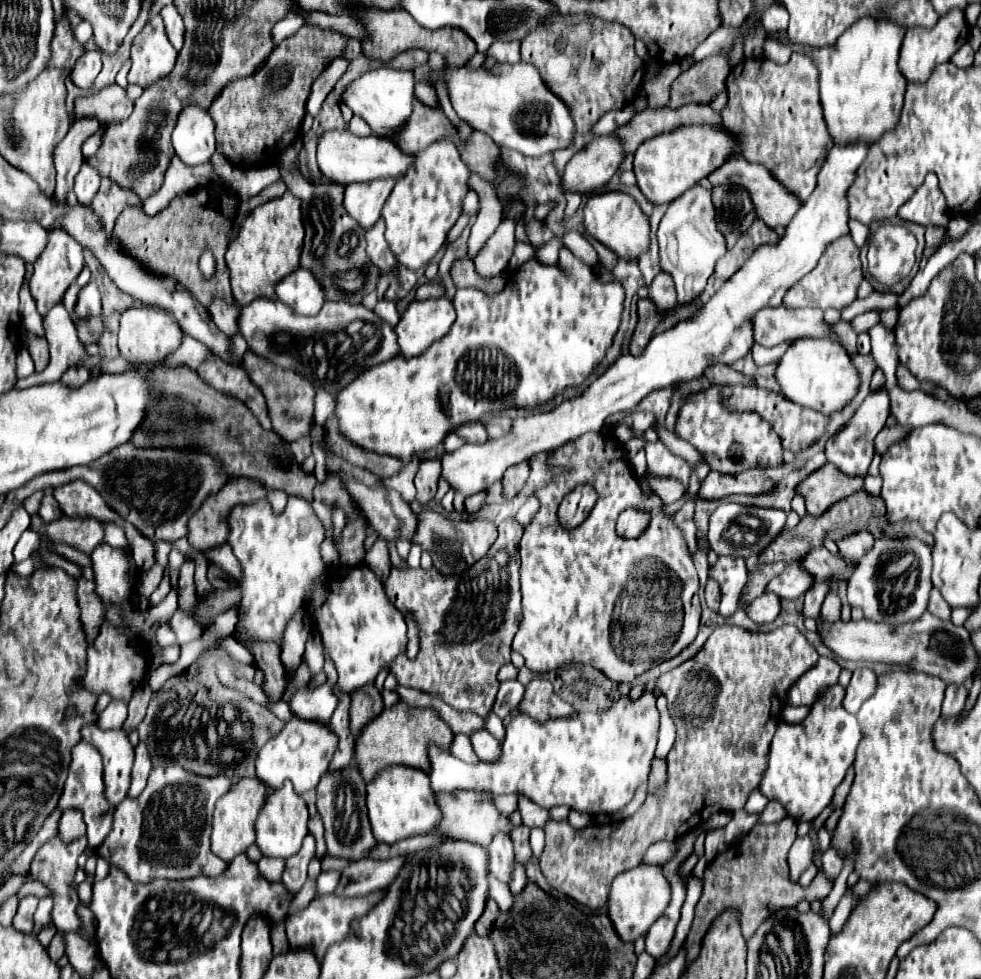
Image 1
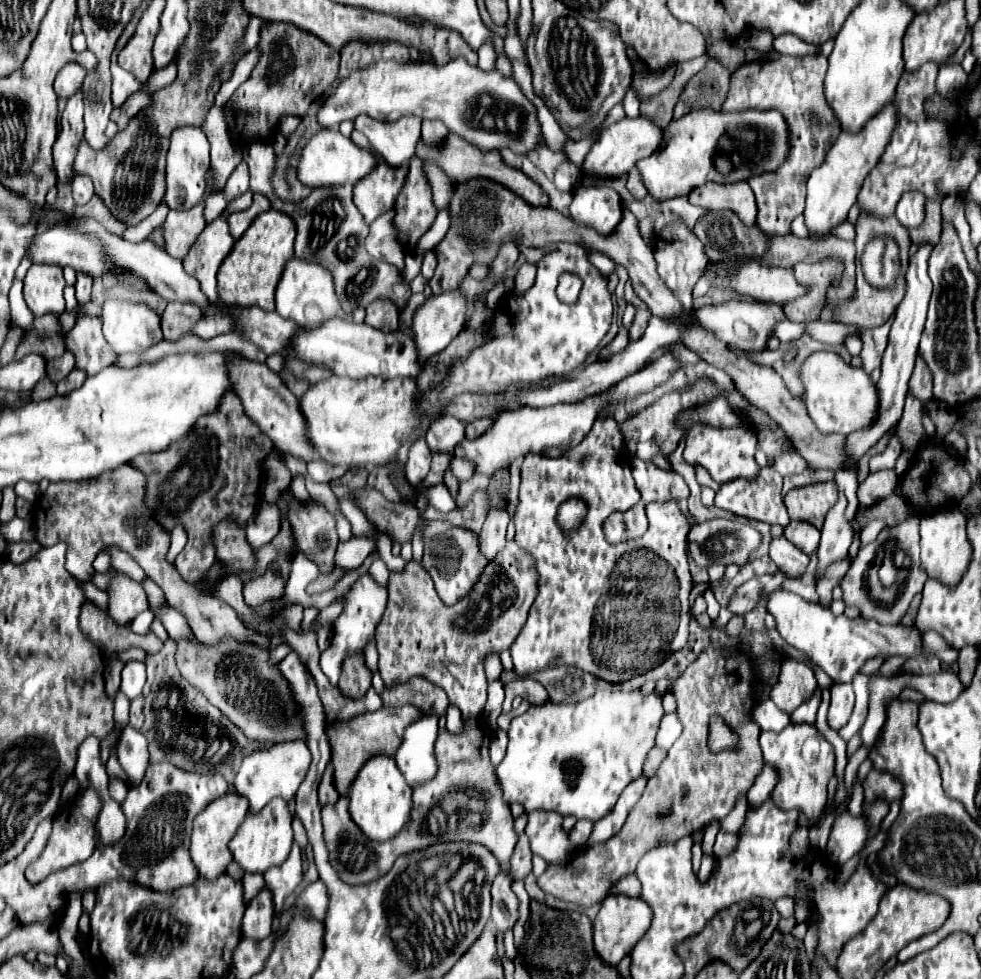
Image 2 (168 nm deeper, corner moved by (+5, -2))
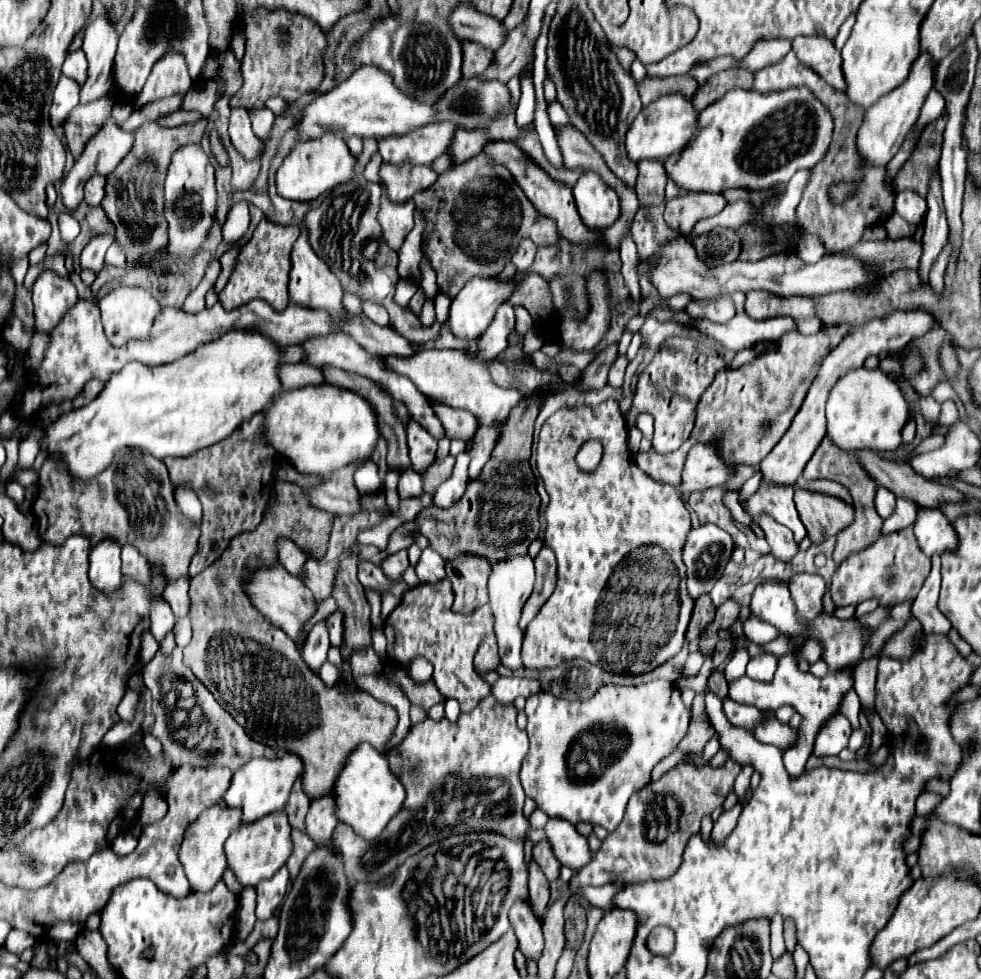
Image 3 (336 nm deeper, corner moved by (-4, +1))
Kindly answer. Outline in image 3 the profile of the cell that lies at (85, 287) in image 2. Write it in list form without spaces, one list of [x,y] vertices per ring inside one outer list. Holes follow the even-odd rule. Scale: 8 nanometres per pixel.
[[[102,233],[102,235],[96,235],[82,251],[80,255],[80,265],[84,269],[94,269],[94,271],[100,271],[102,265],[104,265],[104,255],[108,251],[108,247],[112,245],[114,237],[110,233]]]

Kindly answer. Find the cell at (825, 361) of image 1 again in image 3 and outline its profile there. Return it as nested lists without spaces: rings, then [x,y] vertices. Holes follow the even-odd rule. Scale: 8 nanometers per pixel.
[[[880,369],[848,371],[830,391],[826,405],[828,437],[844,451],[896,451],[902,445],[902,427],[912,419],[902,387]]]

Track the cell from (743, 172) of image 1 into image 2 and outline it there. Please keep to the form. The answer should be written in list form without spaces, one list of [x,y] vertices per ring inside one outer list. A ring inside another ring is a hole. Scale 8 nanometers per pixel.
[[[747,180],[735,184],[707,182],[689,194],[689,202],[705,210],[733,210],[745,226],[757,224],[757,202]]]

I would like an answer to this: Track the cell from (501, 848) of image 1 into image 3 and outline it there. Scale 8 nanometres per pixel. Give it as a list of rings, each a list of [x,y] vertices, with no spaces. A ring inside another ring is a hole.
[[[514,903],[510,909],[510,925],[518,937],[520,951],[526,957],[526,961],[538,961],[542,957],[544,949],[544,937],[542,937],[542,925],[534,917],[528,903]]]

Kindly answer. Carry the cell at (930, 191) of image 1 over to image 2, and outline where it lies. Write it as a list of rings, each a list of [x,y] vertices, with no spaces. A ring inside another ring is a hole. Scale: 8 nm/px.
[[[905,192],[897,204],[895,216],[905,228],[917,228],[925,220],[925,194],[921,192]]]

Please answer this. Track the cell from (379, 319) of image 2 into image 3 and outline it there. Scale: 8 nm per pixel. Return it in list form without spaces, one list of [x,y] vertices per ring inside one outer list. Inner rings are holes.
[[[362,301],[362,313],[374,321],[376,325],[388,325],[388,311],[382,305],[370,303],[370,301]]]

